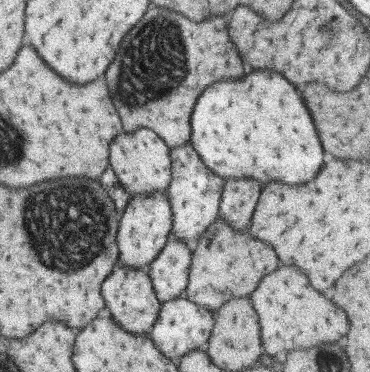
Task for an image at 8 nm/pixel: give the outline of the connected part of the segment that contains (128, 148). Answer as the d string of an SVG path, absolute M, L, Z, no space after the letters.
M142 127L133 133L120 133L111 143L110 166L121 182L122 188L133 197L149 195L154 191L164 193L172 180L170 147L152 129Z

